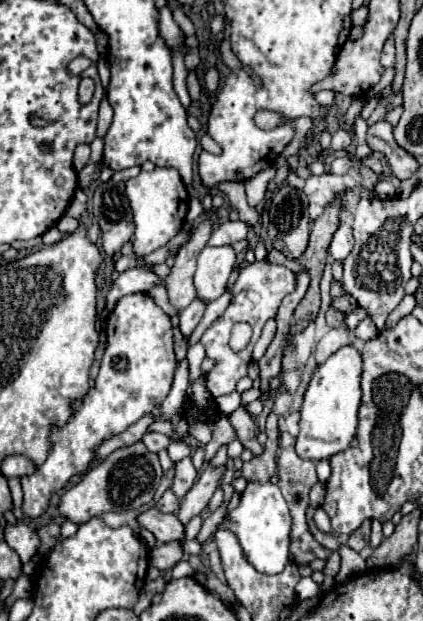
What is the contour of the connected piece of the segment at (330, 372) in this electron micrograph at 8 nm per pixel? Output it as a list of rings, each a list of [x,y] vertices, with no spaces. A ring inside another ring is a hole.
[[[355,346],[339,348],[325,364],[321,364],[305,392],[299,420],[297,454],[305,460],[329,460],[331,456],[345,452],[355,440],[359,426],[359,404],[361,404],[361,372],[363,360]]]

